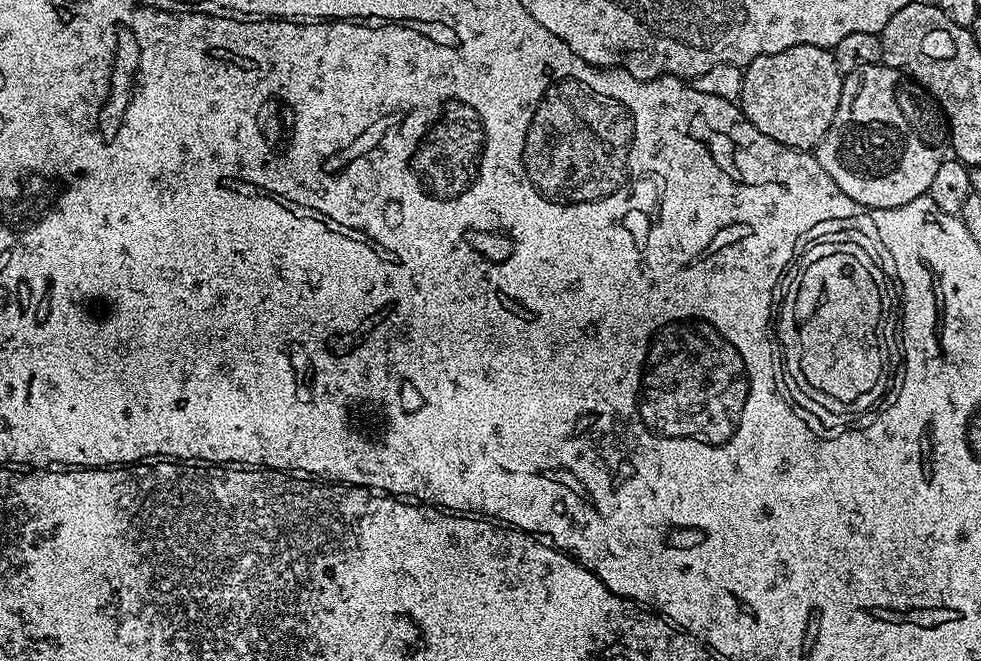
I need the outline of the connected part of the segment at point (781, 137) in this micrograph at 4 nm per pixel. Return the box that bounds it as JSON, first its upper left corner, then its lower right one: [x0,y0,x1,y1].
[738,46,843,152]

